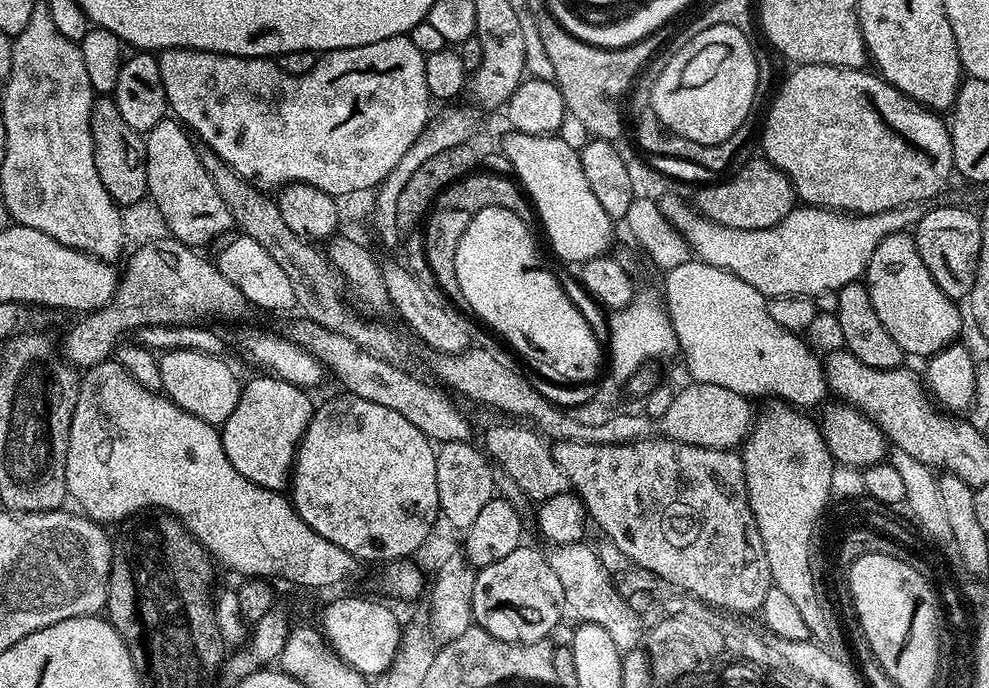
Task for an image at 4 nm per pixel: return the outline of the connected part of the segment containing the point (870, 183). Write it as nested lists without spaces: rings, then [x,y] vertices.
[[[802,64],[791,69],[793,72],[784,80],[780,93],[772,100],[768,108],[768,117],[764,120],[764,150],[763,155],[778,170],[788,176],[797,197],[805,205],[832,209],[836,212],[860,213],[862,215],[878,214],[880,211],[894,210],[909,204],[920,204],[924,200],[932,200],[948,184],[948,179],[954,176],[952,162],[952,134],[947,123],[939,120],[937,113],[931,108],[925,108],[917,100],[911,100],[894,86],[890,86],[881,76],[872,70],[859,68],[839,68],[829,64]]]

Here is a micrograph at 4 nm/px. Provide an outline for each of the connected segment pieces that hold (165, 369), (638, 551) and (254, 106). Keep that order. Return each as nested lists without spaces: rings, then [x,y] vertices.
[[[183,348],[163,353],[159,362],[163,395],[178,405],[183,412],[194,414],[208,424],[217,426],[223,426],[226,418],[234,414],[242,384],[241,381],[236,381],[231,366],[224,358]]]
[[[659,434],[651,438],[632,438],[627,442],[618,444],[591,444],[581,440],[558,440],[551,445],[554,462],[568,478],[568,483],[574,489],[575,495],[579,496],[584,503],[587,515],[600,526],[605,532],[607,539],[622,550],[632,560],[634,565],[639,566],[645,573],[658,576],[664,580],[689,592],[705,603],[715,606],[717,609],[733,608],[740,614],[752,614],[755,610],[763,609],[764,599],[771,588],[772,571],[770,562],[766,558],[764,549],[764,539],[756,525],[756,515],[752,509],[752,500],[748,496],[748,482],[746,470],[744,469],[744,458],[739,451],[725,450],[722,448],[703,448],[702,446],[692,446],[683,444],[677,440],[670,440],[666,436]]]
[[[408,34],[382,38],[382,42],[370,42],[366,46],[339,48],[333,52],[325,52],[317,59],[314,70],[301,76],[286,74],[280,69],[279,63],[272,58],[224,56],[220,52],[199,52],[193,48],[168,48],[158,56],[162,70],[162,86],[166,86],[166,98],[171,115],[185,128],[195,133],[198,140],[200,135],[199,143],[214,154],[218,154],[218,158],[222,158],[222,162],[231,166],[243,180],[261,190],[279,190],[286,184],[309,184],[333,198],[345,198],[351,191],[375,189],[376,185],[384,181],[386,174],[390,174],[390,170],[398,166],[402,154],[406,154],[406,150],[414,146],[414,138],[418,138],[418,134],[422,134],[422,130],[428,125],[430,97],[426,90],[424,58],[424,53],[418,50],[418,46],[414,46],[411,35]]]

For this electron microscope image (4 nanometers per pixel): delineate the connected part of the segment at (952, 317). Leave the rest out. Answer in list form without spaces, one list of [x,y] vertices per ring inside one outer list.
[[[907,231],[886,237],[874,250],[867,266],[866,287],[878,322],[886,326],[890,338],[894,338],[909,357],[931,358],[948,345],[957,343],[959,336],[956,335],[960,332],[957,301],[940,289],[926,268],[926,262],[922,262],[915,239]]]

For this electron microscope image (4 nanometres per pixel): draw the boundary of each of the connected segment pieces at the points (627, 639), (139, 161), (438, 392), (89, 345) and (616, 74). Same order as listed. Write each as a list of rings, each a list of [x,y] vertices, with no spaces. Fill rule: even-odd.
[[[588,542],[561,544],[551,551],[547,553],[550,570],[554,570],[554,574],[558,574],[558,582],[562,582],[565,605],[571,611],[573,608],[581,616],[581,621],[602,626],[622,650],[635,649],[636,639],[640,640],[642,636],[642,620],[616,589],[612,576],[600,560],[599,551],[591,548]]]
[[[100,98],[93,103],[91,130],[94,142],[94,166],[98,166],[98,178],[102,178],[102,186],[106,186],[110,198],[117,204],[139,205],[148,196],[144,136],[122,119],[116,101],[112,98]]]
[[[305,319],[303,323],[293,326],[291,339],[301,344],[308,352],[315,353],[317,359],[348,387],[345,389],[351,395],[366,398],[366,402],[378,402],[378,406],[387,406],[389,410],[398,410],[398,414],[402,414],[406,422],[418,426],[418,430],[422,430],[422,434],[433,442],[445,444],[473,439],[472,424],[468,421],[467,414],[447,396],[449,393],[443,387],[435,388],[434,385],[403,372],[399,363],[378,358],[373,352],[350,342],[350,338],[326,330],[313,320]]]
[[[165,238],[153,244],[141,244],[135,250],[128,260],[128,269],[122,272],[112,303],[87,313],[88,321],[65,338],[62,356],[73,368],[87,370],[109,359],[117,343],[116,335],[145,323],[144,308],[152,315],[149,317],[160,322],[192,322],[195,316],[206,315],[240,316],[246,309],[238,286],[225,278],[211,259],[199,256],[195,247],[175,238]]]
[[[541,17],[537,21],[537,32],[540,36],[540,44],[549,60],[555,66],[552,74],[554,82],[562,90],[565,109],[567,113],[576,118],[577,122],[588,132],[587,135],[598,140],[608,140],[615,143],[625,135],[624,118],[622,116],[622,102],[638,72],[662,46],[668,38],[668,30],[661,28],[647,35],[647,37],[622,48],[601,48],[591,46],[583,40],[572,35],[571,31],[561,27],[553,17]]]

